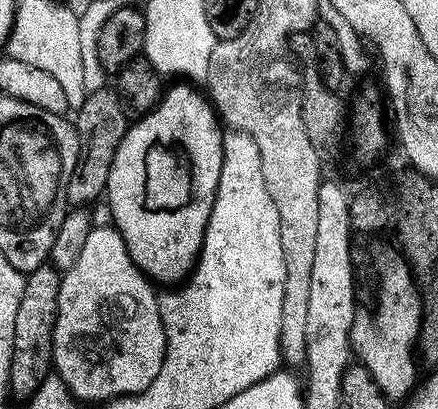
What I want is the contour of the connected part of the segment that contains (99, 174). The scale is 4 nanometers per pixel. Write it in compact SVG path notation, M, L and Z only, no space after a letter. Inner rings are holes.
M104 87L88 92L84 103L75 113L76 131L79 134L80 164L77 174L67 183L67 201L70 206L86 206L104 194L111 163L129 126L129 115L122 104L118 92L111 87Z

